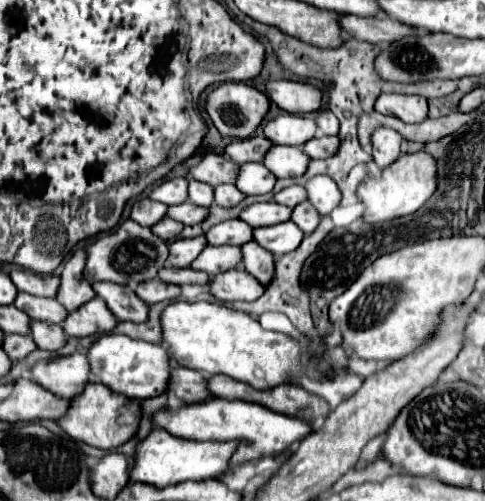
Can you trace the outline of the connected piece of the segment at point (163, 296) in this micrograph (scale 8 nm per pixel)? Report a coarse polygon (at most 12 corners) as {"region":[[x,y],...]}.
{"region":[[162,280],[136,286],[146,304],[176,300],[180,286]]}

